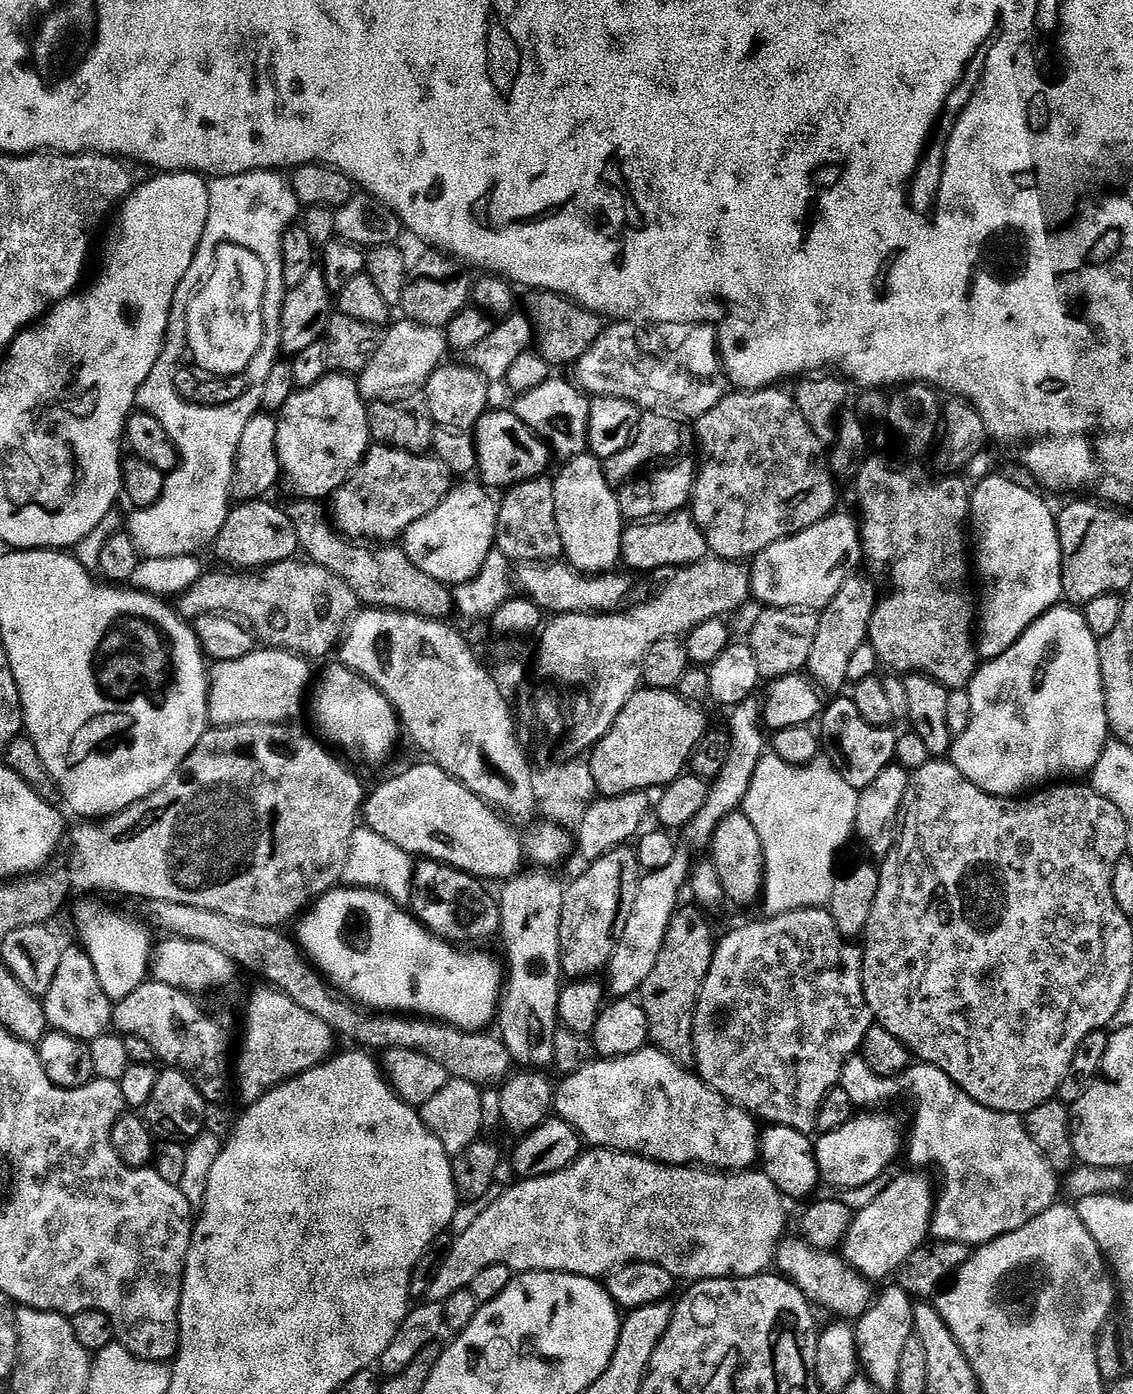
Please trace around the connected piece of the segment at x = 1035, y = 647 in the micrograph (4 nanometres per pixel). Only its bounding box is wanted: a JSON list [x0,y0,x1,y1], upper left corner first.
[950,606,1110,798]

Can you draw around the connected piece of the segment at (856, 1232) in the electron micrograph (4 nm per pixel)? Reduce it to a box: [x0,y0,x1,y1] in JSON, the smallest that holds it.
[842,1175,934,1282]

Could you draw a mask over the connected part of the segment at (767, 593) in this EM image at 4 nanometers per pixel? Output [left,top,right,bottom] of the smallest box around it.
[750,510,862,610]

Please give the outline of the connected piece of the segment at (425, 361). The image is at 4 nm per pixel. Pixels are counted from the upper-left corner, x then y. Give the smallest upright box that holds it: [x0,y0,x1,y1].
[359,320,448,404]

